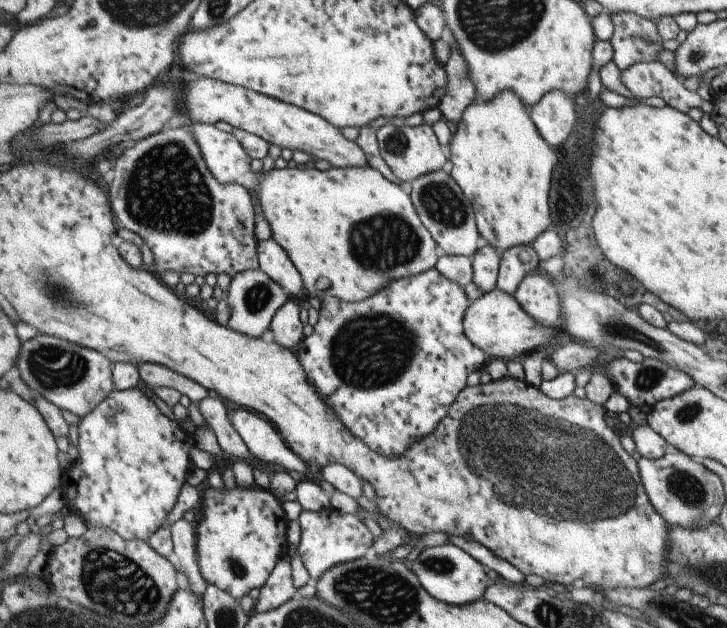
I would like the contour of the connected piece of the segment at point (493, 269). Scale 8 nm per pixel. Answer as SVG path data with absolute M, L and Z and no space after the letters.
M482 243L471 259L474 268L474 283L485 293L495 290L498 287L501 252L491 244Z

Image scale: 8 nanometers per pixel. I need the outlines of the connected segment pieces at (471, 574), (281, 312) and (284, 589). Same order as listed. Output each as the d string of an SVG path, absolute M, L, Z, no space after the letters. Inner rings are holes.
M453 543L445 546L426 547L412 562L412 570L419 576L423 588L439 600L452 605L467 605L484 598L489 585L487 567L483 566L474 556Z
M292 298L275 313L271 323L271 330L274 338L283 346L297 350L303 342L303 322L299 318L301 307Z
M286 554L278 560L270 579L260 588L258 601L254 607L256 612L271 612L291 599L297 598L297 587L294 583L291 559Z

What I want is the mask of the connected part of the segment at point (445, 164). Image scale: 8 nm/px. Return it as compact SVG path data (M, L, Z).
M440 107L425 111L425 122L417 126L394 126L393 124L382 125L378 128L378 141L381 154L389 165L391 172L406 183L412 183L431 172L439 169L449 168L448 149L442 146L440 137L435 132L433 124L443 118L443 111Z

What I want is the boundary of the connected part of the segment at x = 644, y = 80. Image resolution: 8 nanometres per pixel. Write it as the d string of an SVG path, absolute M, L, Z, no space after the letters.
M660 61L639 62L629 70L623 70L623 80L623 84L639 100L658 96L669 108L682 113L693 108L699 108L707 114L711 110L710 101L703 100L695 91L683 88L681 79L673 76Z

